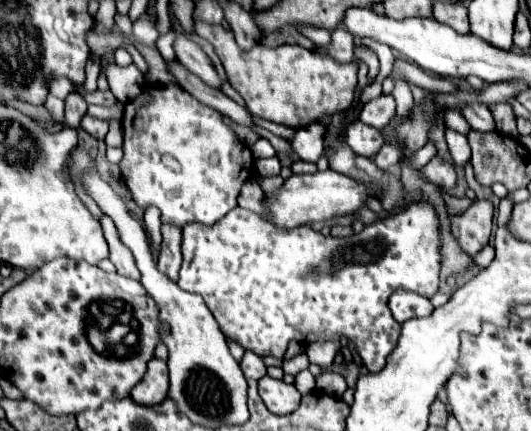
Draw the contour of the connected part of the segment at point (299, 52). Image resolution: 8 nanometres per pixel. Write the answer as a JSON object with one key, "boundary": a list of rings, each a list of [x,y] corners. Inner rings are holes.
{"boundary":[[[196,17],[196,35],[212,43],[216,55],[220,57],[230,85],[240,93],[246,107],[264,119],[302,129],[316,123],[322,115],[342,113],[354,101],[354,91],[358,85],[358,65],[356,63],[336,63],[330,57],[318,55],[298,45],[282,45],[276,49],[256,45],[250,51],[242,51],[234,39],[234,33],[222,25],[210,25]]]}

